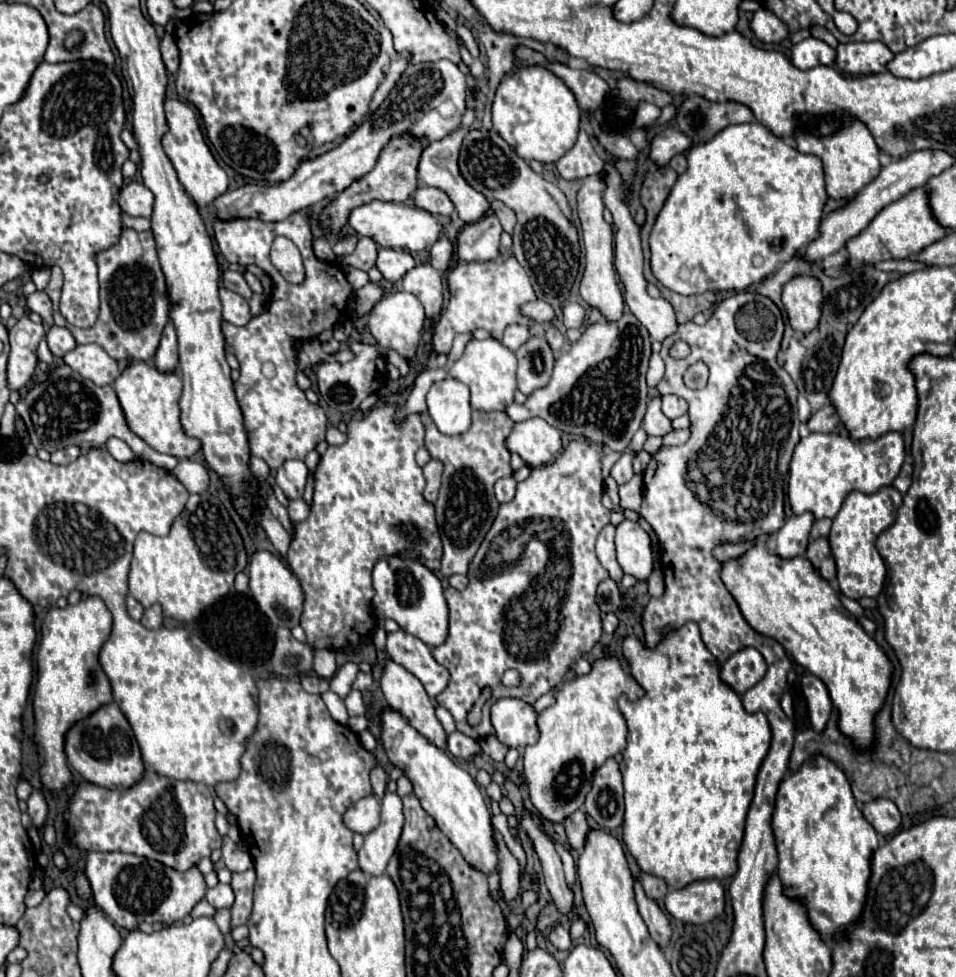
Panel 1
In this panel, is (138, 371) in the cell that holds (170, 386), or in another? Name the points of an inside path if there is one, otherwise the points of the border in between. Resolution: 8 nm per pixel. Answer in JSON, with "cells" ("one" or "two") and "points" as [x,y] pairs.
{"cells":"one","points":[[163,382]]}

